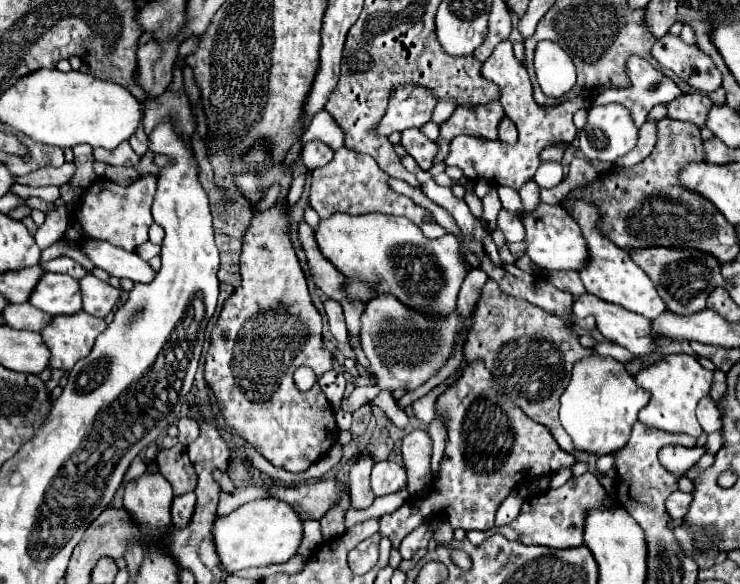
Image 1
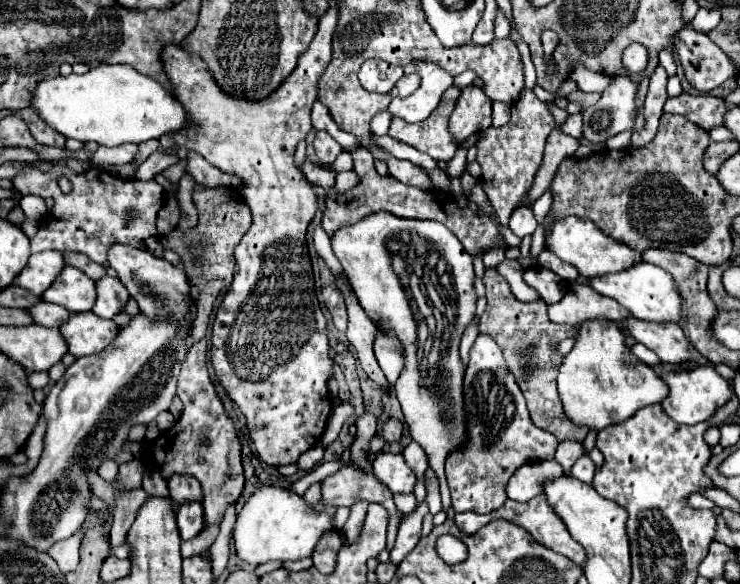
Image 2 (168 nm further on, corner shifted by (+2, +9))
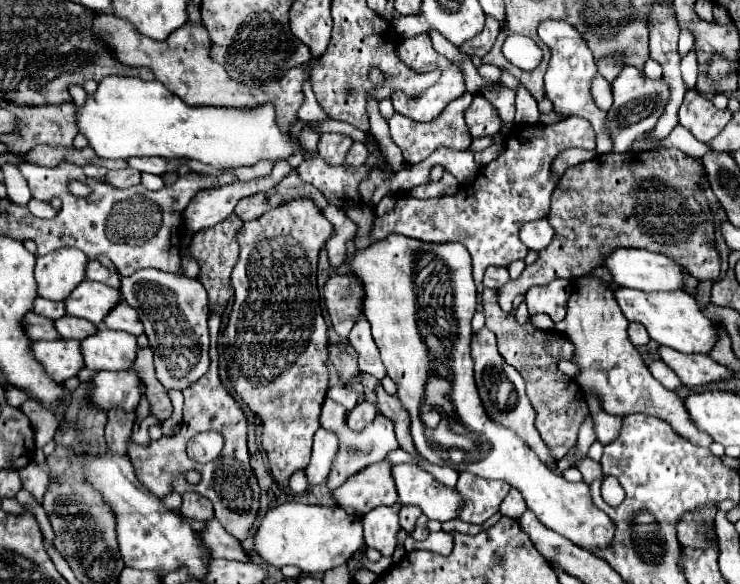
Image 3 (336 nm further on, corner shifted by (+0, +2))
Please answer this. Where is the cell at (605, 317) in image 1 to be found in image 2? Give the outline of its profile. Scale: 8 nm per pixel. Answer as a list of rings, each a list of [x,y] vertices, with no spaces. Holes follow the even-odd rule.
[[[627,316],[619,324],[629,336],[653,350],[663,362],[681,364],[689,360],[689,340],[677,322],[641,322]]]

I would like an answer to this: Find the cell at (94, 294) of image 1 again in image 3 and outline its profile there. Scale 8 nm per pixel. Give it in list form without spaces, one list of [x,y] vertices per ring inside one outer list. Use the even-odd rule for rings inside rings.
[[[121,301],[105,319],[103,319],[107,329],[119,329],[127,331],[131,335],[141,335],[143,333],[143,323],[133,307],[129,307],[125,301]]]

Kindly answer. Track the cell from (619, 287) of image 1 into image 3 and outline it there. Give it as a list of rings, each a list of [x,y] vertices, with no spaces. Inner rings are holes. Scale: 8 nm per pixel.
[[[617,289],[615,291],[617,303],[627,317],[627,321],[637,321],[647,327],[647,333],[659,345],[671,347],[681,353],[699,353],[709,355],[717,343],[717,327],[699,311],[697,303],[687,291],[659,291],[659,293],[645,293],[637,289]]]

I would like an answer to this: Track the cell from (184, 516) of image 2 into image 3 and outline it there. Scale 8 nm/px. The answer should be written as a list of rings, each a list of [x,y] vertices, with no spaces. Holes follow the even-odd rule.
[[[209,521],[207,523],[207,531],[199,533],[203,539],[203,545],[207,549],[211,549],[211,555],[223,557],[223,559],[233,559],[233,561],[241,561],[241,563],[251,563],[251,557],[245,553],[245,549],[241,547],[241,543],[229,535],[223,525],[219,525],[219,521]]]

